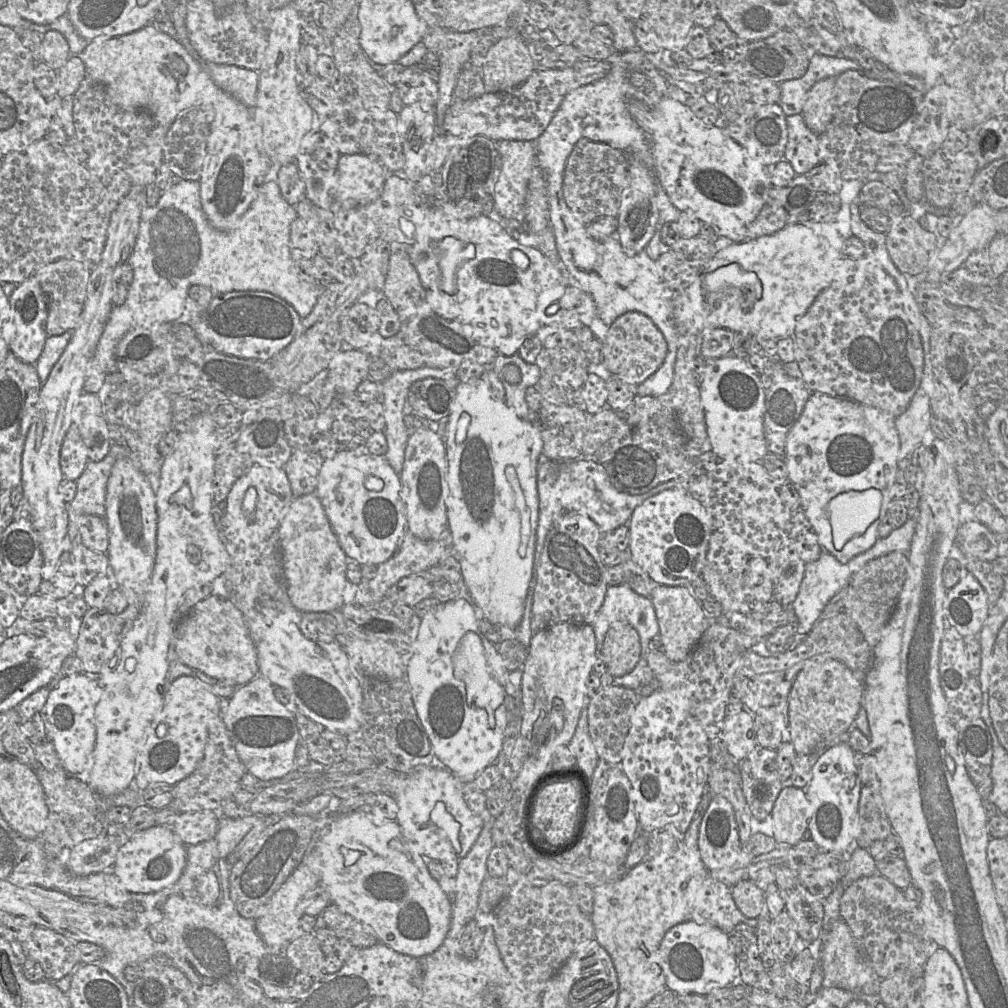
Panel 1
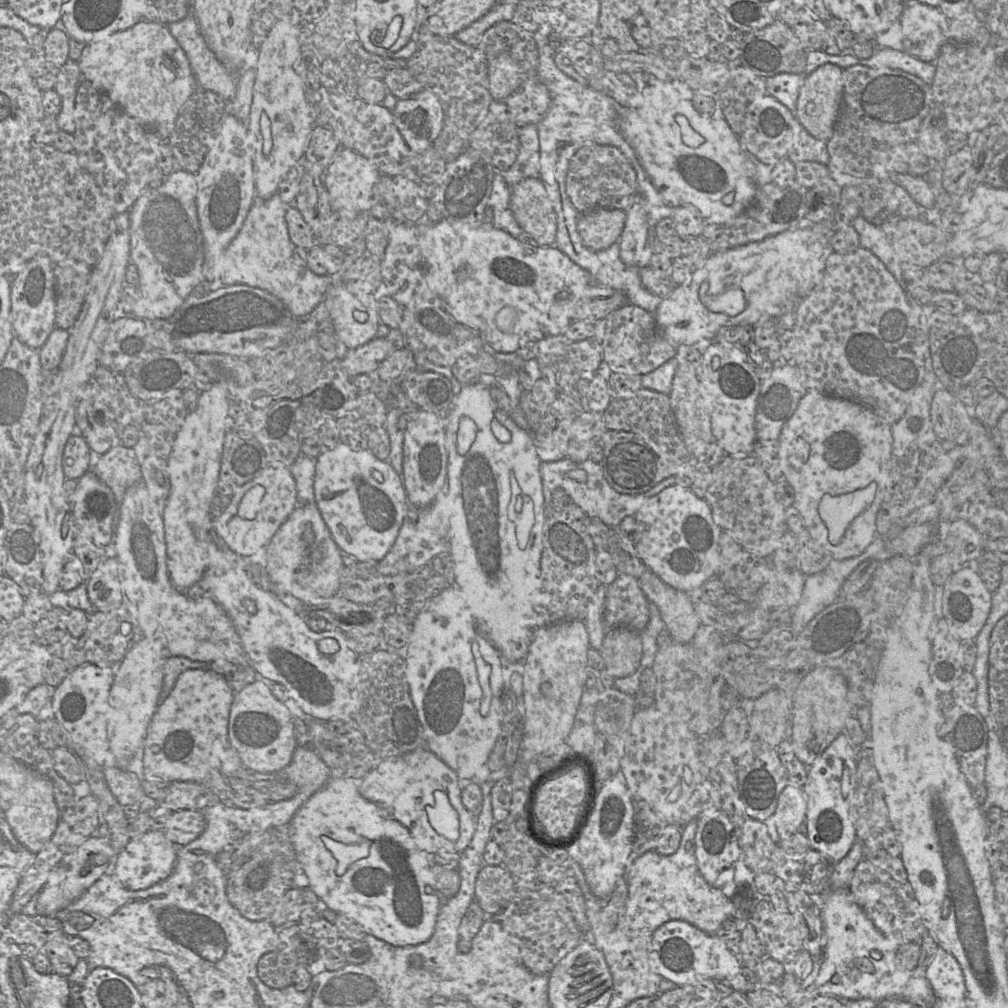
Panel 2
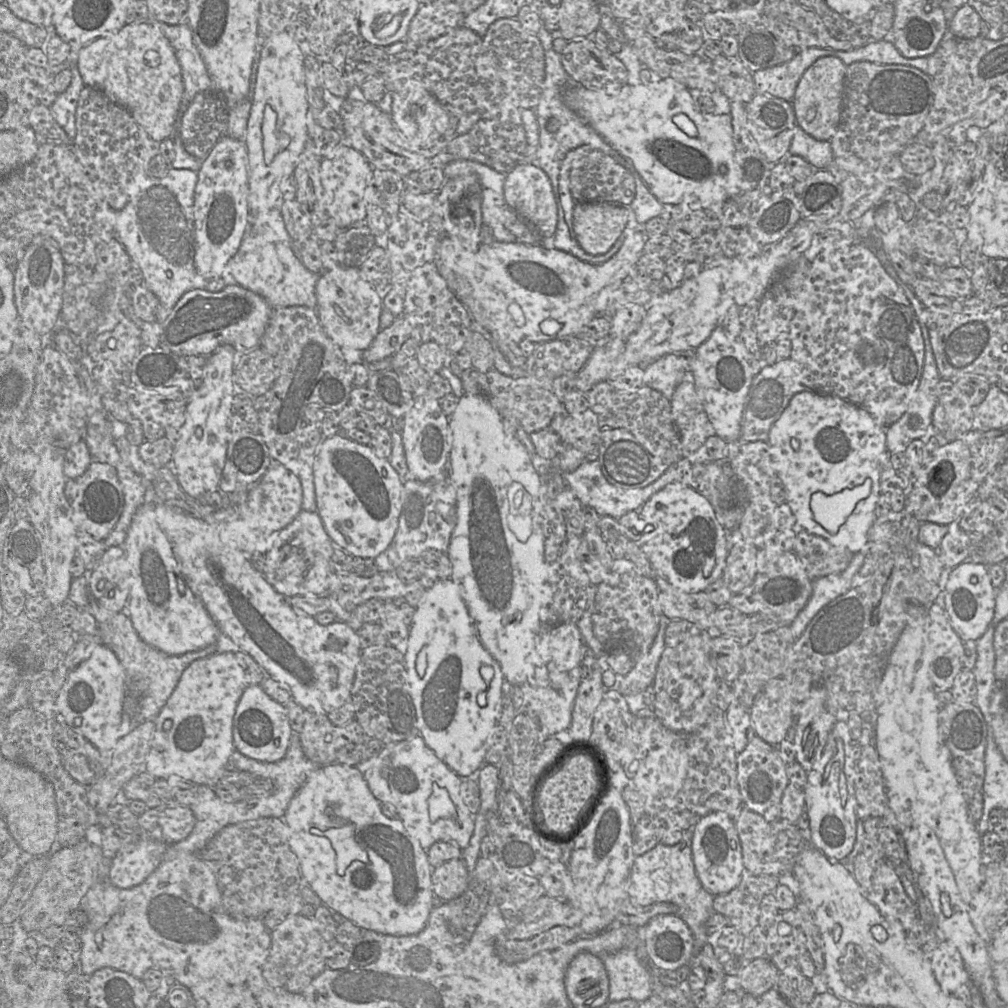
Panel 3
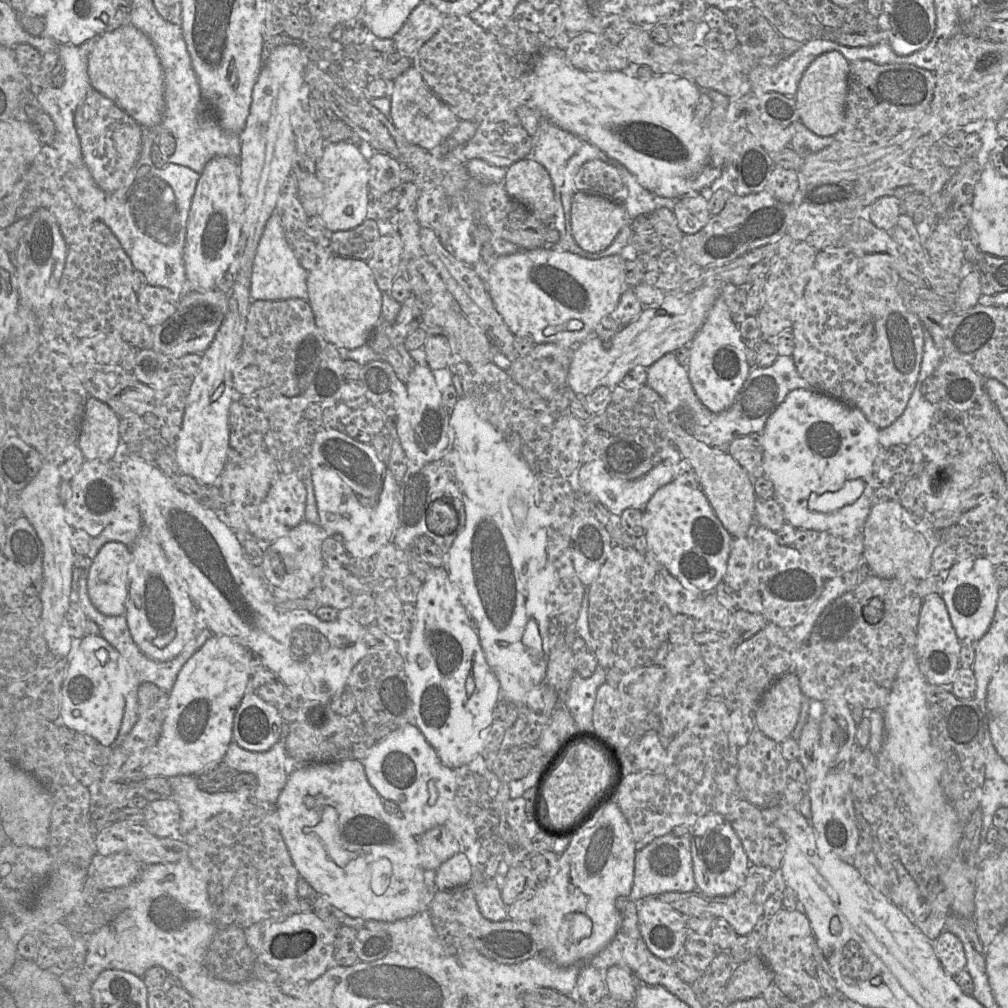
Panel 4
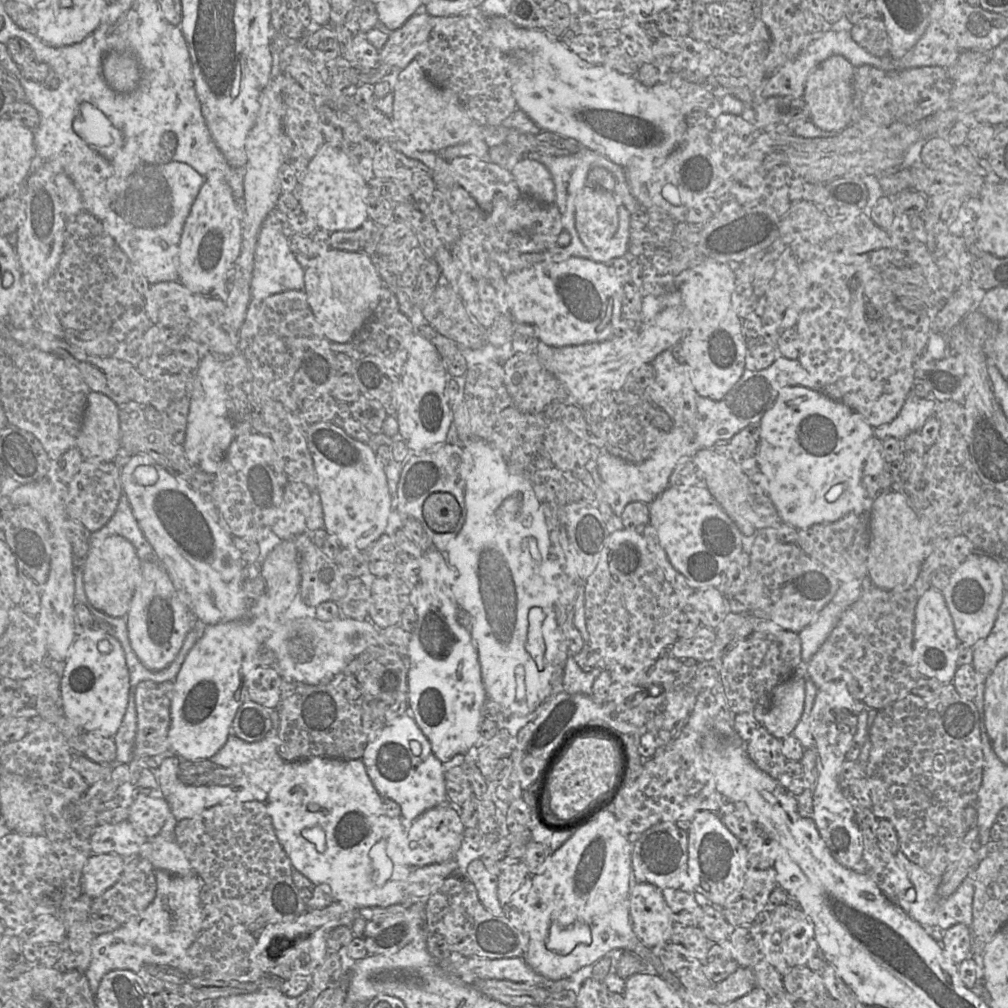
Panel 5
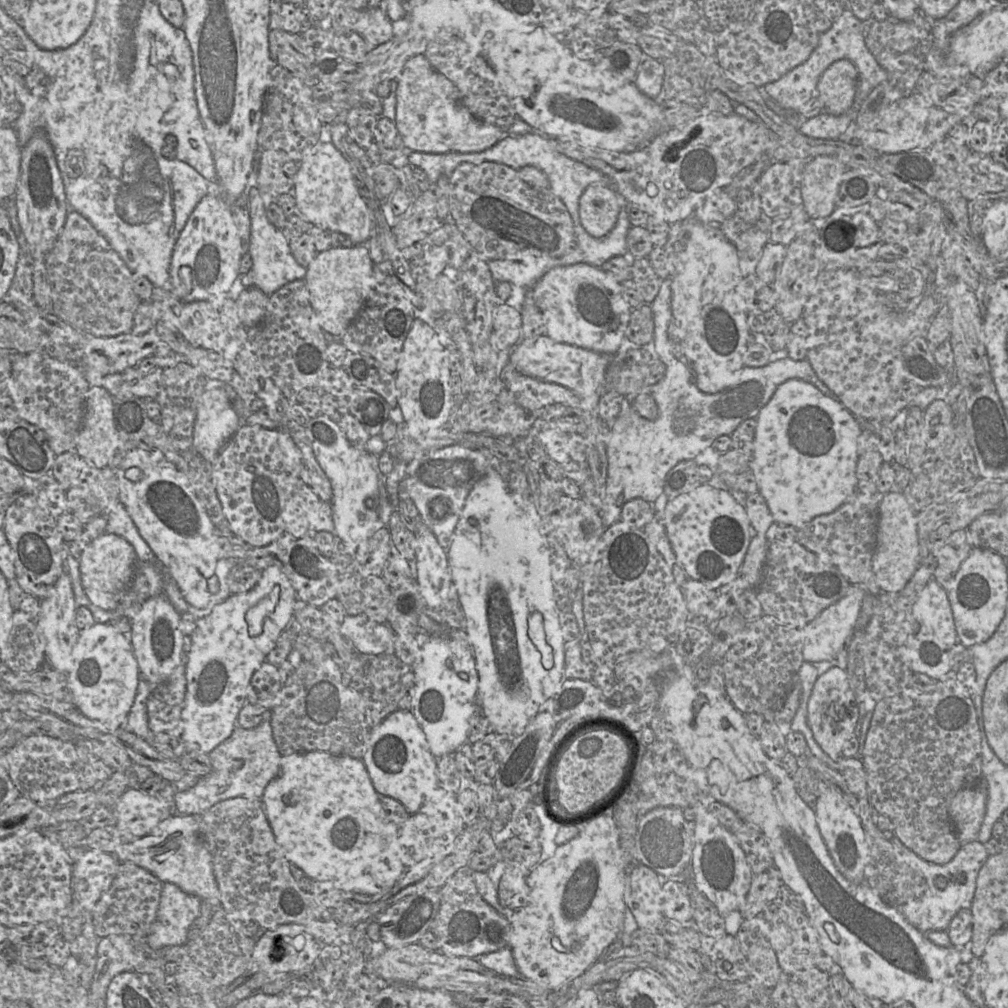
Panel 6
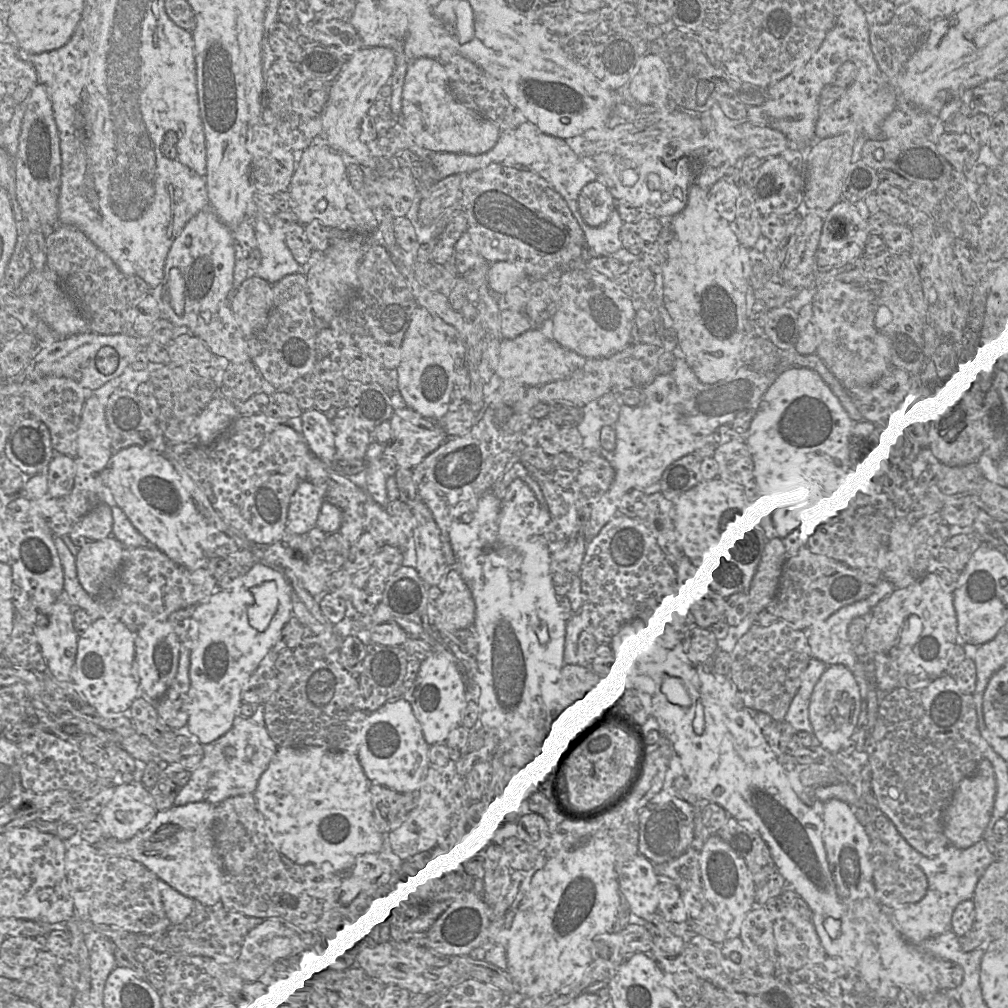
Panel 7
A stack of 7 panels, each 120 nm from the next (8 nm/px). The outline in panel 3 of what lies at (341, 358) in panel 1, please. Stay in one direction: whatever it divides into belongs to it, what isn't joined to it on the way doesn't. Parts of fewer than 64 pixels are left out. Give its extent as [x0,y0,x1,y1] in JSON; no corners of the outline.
[363,316,411,363]

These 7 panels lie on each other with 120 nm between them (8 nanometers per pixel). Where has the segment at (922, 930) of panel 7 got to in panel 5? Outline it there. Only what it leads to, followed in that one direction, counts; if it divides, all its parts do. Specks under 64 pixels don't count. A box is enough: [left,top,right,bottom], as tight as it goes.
[895,849,974,930]

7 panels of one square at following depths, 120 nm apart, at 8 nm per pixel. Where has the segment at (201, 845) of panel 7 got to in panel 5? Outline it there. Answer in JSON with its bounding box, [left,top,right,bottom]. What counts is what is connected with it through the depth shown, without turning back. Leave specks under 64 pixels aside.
[139,834,193,876]

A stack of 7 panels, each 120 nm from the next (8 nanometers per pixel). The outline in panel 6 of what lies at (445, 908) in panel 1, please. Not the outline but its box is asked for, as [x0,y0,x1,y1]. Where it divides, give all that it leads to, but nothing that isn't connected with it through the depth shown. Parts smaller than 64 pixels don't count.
[261,751,405,896]

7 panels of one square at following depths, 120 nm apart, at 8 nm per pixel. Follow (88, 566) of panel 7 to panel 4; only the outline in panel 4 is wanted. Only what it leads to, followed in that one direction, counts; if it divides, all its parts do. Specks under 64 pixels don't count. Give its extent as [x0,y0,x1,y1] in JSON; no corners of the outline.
[87,541,131,614]

